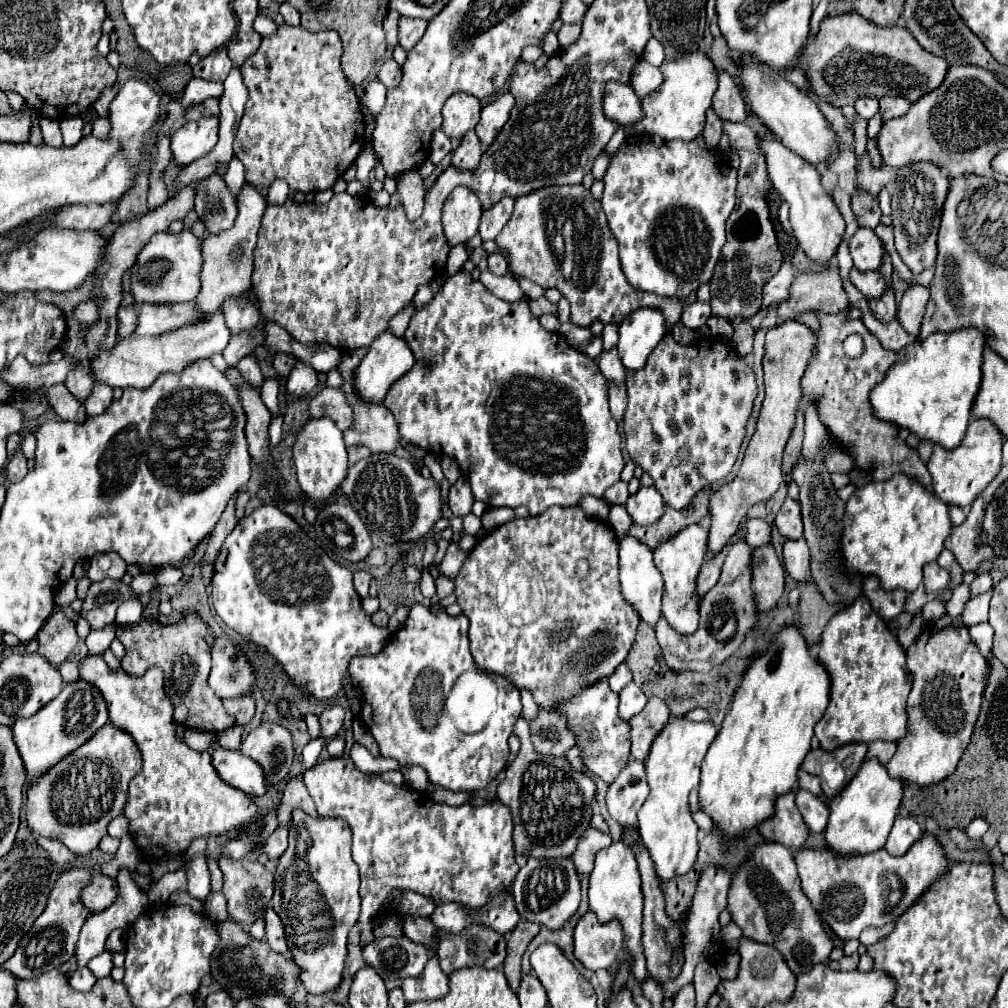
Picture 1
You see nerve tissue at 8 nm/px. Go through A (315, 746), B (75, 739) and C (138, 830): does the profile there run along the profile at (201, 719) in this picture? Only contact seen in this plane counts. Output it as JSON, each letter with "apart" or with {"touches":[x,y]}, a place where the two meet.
{"A":"apart","B":"apart","C":{"touches":[164,684]}}

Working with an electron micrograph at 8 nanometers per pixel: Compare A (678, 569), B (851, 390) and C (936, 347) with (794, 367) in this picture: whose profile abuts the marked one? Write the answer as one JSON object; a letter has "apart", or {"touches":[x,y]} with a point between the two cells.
{"A":{"touches":[707,543]},"B":{"touches":[808,365]},"C":"apart"}

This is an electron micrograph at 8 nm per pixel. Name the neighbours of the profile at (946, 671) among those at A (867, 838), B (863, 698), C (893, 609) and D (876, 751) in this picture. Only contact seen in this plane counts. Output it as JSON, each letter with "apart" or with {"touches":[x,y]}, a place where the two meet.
{"A":{"touches":[891,775]},"B":{"touches":[907,696]},"C":"apart","D":{"touches":[893,754]}}

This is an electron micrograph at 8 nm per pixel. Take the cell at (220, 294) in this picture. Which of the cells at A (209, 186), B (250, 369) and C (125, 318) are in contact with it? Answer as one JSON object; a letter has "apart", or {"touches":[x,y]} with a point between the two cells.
{"A":{"touches":[233,224]},"B":"apart","C":"apart"}

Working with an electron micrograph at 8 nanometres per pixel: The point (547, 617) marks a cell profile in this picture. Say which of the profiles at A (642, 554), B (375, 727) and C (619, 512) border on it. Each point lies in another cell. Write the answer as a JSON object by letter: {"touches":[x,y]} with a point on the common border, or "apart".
{"A":{"touches":[620,585]},"B":{"touches":[468,640]},"C":{"touches":[613,529]}}

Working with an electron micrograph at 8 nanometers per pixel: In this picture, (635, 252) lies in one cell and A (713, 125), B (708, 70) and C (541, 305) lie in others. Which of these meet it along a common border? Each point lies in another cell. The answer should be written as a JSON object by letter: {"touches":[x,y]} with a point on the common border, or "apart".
{"A":{"touches":[706,142]},"B":{"touches":[666,139]},"C":"apart"}

